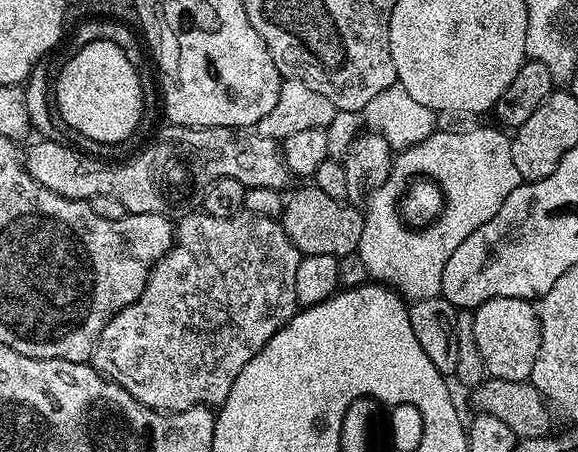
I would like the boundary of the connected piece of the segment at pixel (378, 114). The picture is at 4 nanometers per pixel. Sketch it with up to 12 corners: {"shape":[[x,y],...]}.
{"shape":[[400,85],[361,112],[337,111],[325,132],[328,155],[343,157],[362,120],[393,151],[435,133],[437,113]]}

